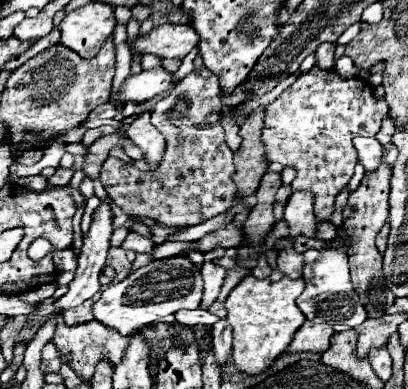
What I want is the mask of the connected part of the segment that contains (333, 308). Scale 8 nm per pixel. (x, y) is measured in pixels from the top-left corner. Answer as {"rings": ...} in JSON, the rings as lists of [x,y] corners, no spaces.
{"rings":[[[326,248],[326,250],[308,250],[304,252],[304,280],[306,288],[298,296],[296,304],[304,310],[306,320],[310,322],[328,322],[336,330],[344,330],[348,326],[360,326],[368,314],[360,304],[360,298],[350,282],[348,256],[342,248]]]}

